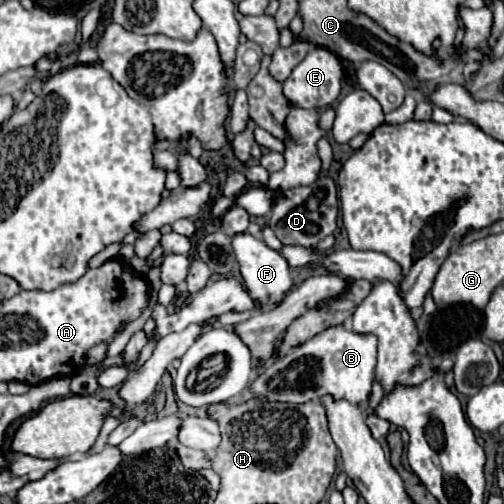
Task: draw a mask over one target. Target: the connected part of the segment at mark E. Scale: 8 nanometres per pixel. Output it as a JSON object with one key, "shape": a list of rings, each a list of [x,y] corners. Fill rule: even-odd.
{"shape":[[[314,47],[294,67],[290,77],[282,83],[284,85],[284,95],[294,107],[302,107],[302,109],[324,109],[324,107],[330,107],[340,95],[342,75],[344,73],[342,73],[340,59],[332,51],[328,51],[324,47]]]}

